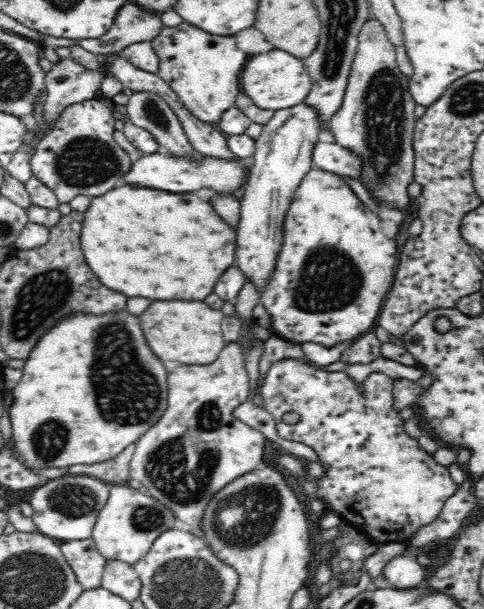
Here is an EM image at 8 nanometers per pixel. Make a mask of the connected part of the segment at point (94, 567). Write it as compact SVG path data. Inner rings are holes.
M93 538L60 542L60 548L84 590L101 586L106 561Z

